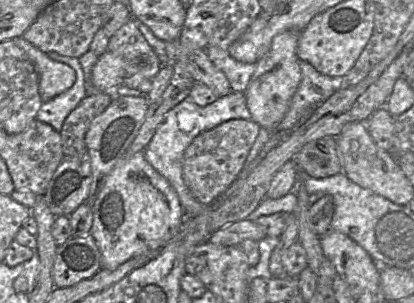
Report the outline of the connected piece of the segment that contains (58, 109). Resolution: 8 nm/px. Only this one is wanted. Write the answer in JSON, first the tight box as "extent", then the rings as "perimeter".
{"extent":[36,52,88,132],"perimeter":[[[56,52],[48,53],[48,56],[55,61],[69,65],[76,73],[74,85],[56,97],[43,102],[36,115],[39,121],[51,125],[59,132],[69,113],[88,95],[88,84],[78,58],[60,55]]]}

